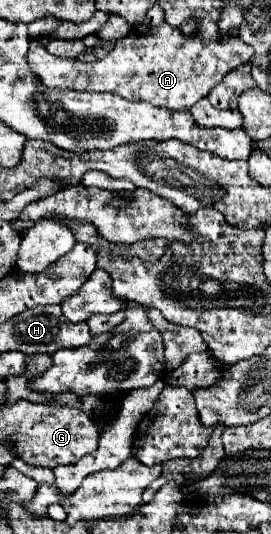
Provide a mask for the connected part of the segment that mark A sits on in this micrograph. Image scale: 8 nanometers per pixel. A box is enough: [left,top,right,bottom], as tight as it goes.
[28,23,254,111]

